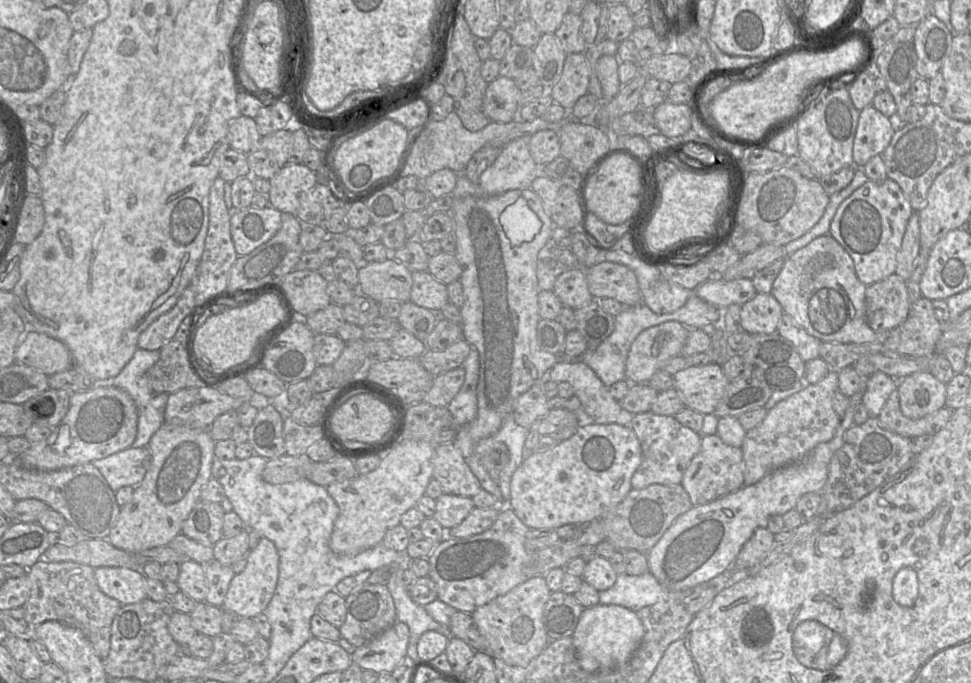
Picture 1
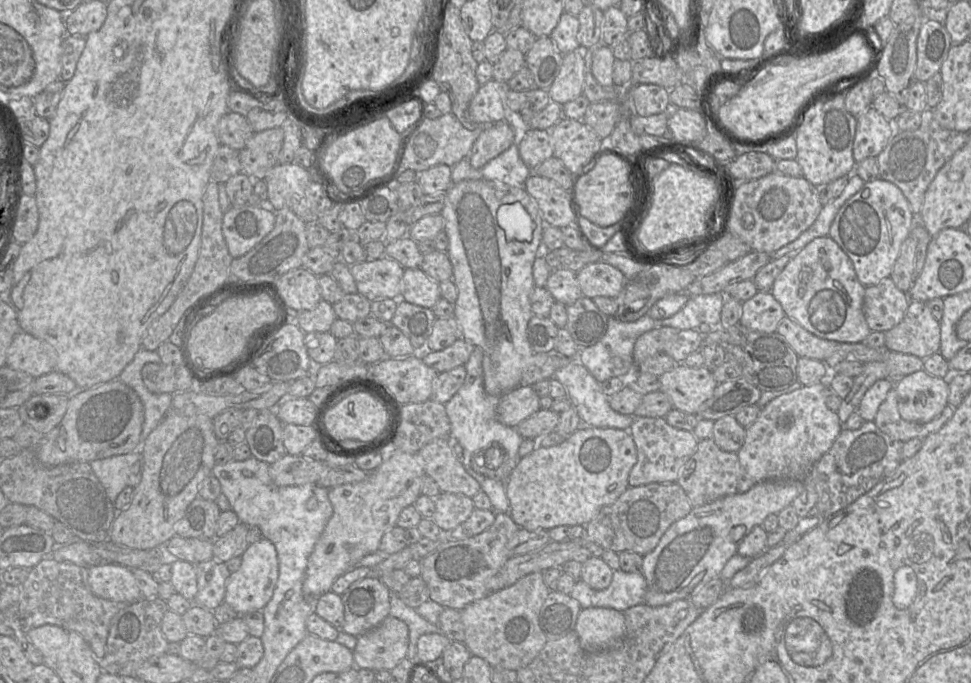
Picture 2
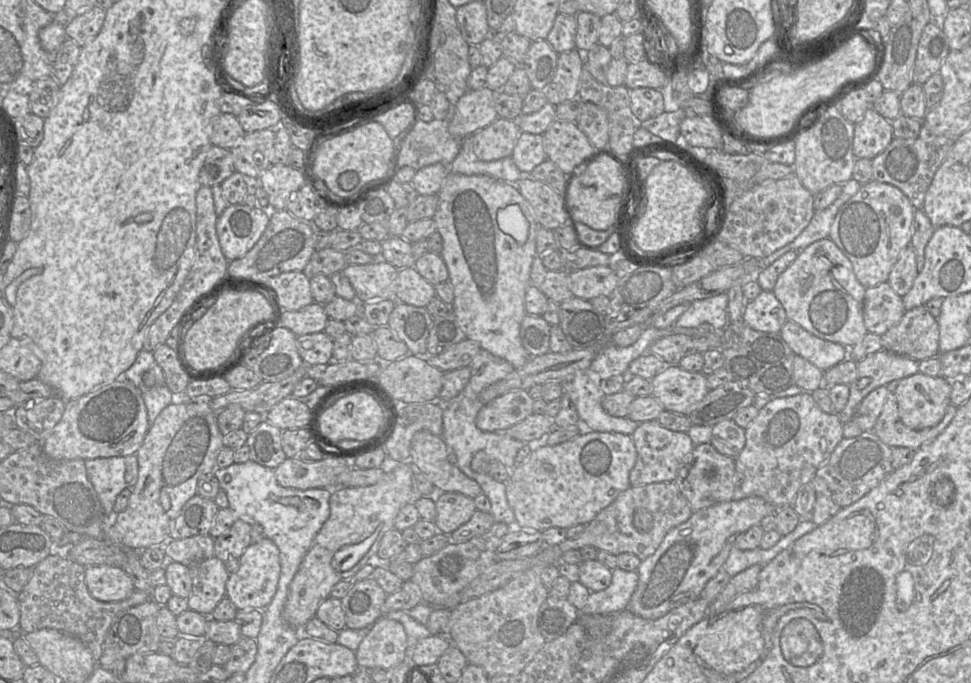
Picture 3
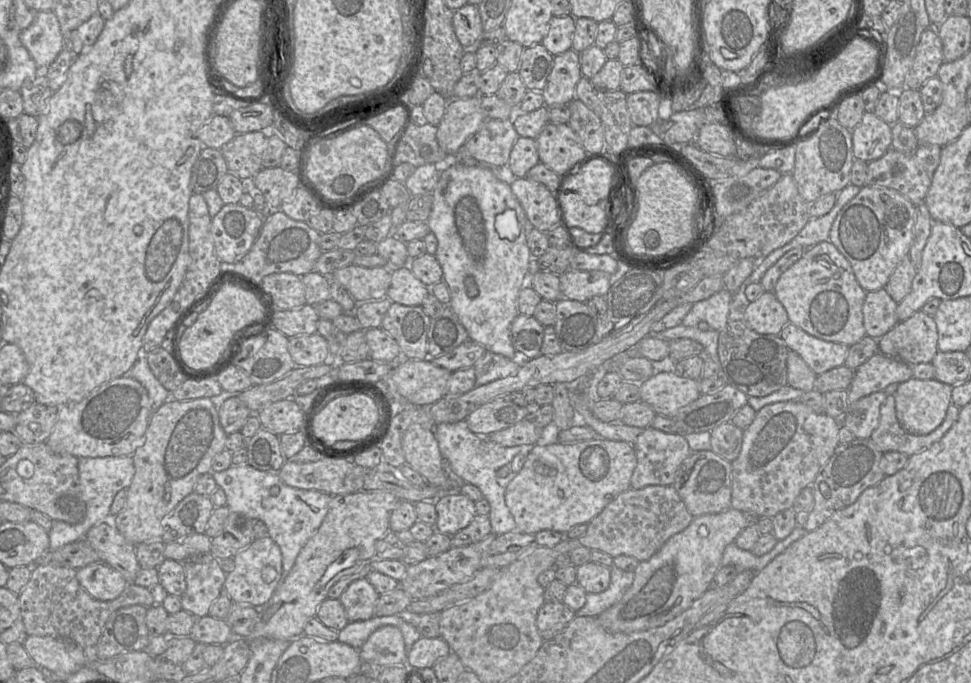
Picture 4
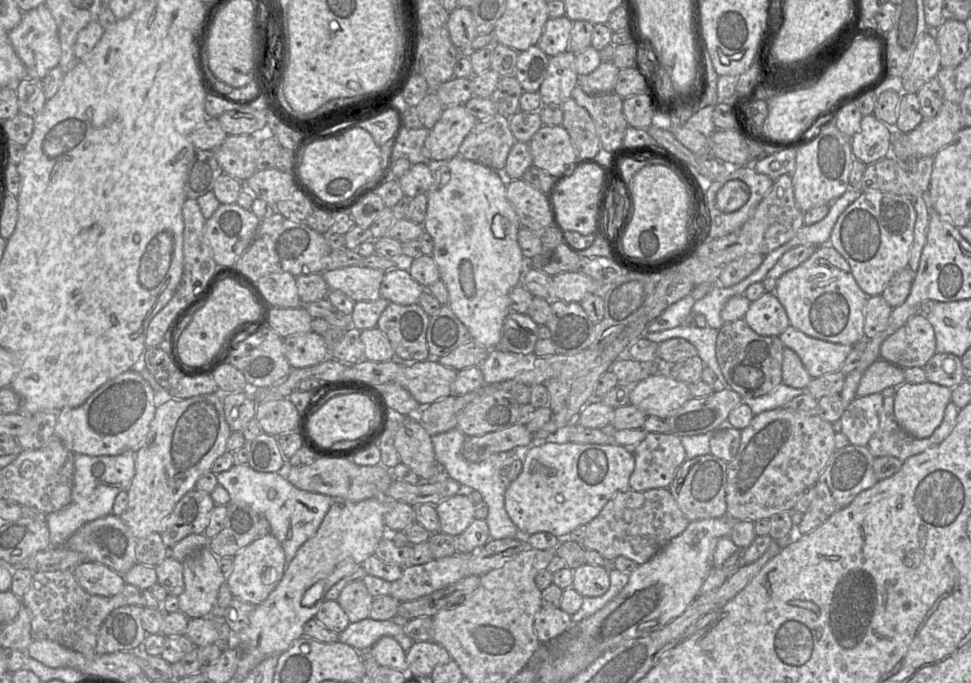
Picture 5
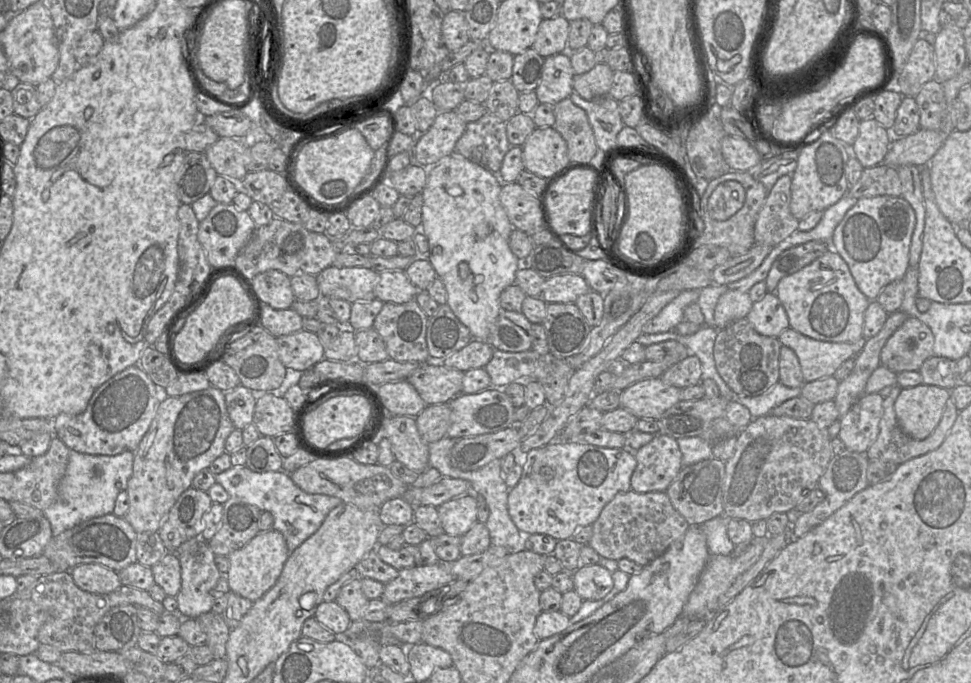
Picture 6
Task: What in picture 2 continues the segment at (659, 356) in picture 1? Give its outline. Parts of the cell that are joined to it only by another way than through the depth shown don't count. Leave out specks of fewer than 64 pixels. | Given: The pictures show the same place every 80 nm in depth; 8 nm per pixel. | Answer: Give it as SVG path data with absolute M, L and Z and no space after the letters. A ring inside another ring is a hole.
M664 326L645 332L639 336L633 350L634 373L637 372L637 366L646 359L664 353L666 343L675 338L679 331L681 330Z

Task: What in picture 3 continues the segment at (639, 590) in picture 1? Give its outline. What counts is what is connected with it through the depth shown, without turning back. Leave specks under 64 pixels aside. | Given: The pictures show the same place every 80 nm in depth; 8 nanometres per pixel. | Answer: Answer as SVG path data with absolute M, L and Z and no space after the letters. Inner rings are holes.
M619 567L612 570L610 585L601 591L591 592L580 614L612 615L626 609L634 593L639 576L637 570L626 571Z

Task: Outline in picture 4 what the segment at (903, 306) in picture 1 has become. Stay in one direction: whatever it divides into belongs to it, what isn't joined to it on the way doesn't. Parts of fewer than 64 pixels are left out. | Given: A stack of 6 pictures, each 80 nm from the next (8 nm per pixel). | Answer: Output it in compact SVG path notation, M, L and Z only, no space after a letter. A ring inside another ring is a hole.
M885 288L867 292L863 304L863 317L866 335L879 340L897 323L895 302Z

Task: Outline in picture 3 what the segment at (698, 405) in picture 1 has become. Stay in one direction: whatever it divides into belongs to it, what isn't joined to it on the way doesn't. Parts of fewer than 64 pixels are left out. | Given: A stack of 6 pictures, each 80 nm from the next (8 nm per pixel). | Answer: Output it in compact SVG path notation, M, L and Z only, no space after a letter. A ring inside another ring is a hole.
M666 365L651 383L652 396L661 401L665 410L678 414L689 412L709 392L705 374L685 371L679 365Z

